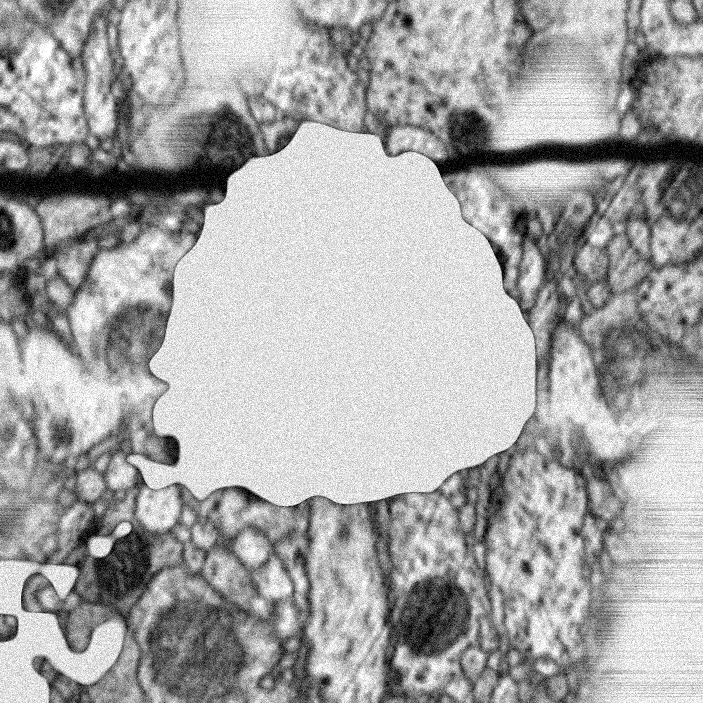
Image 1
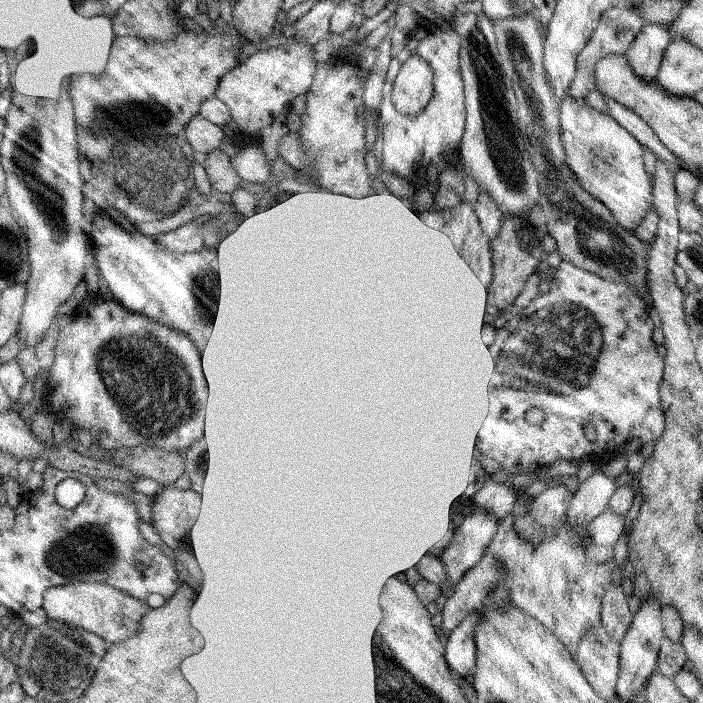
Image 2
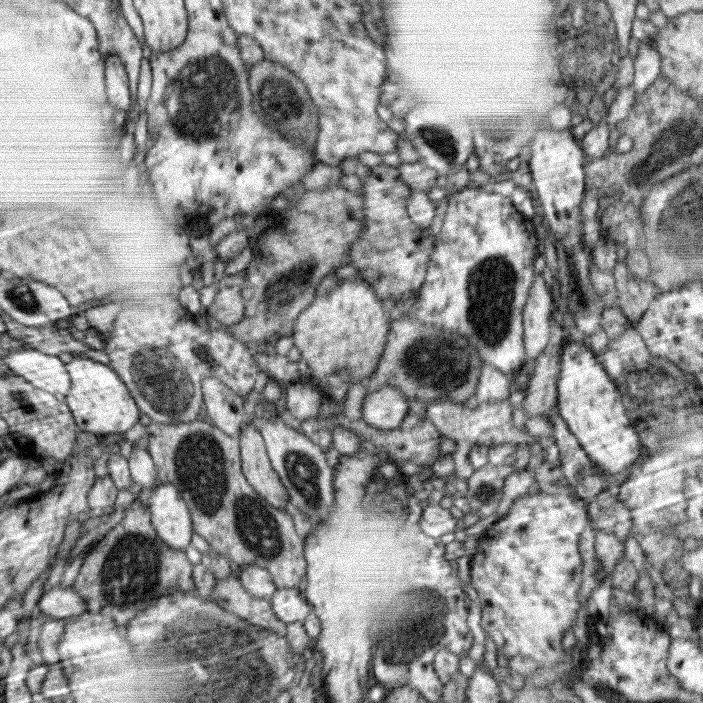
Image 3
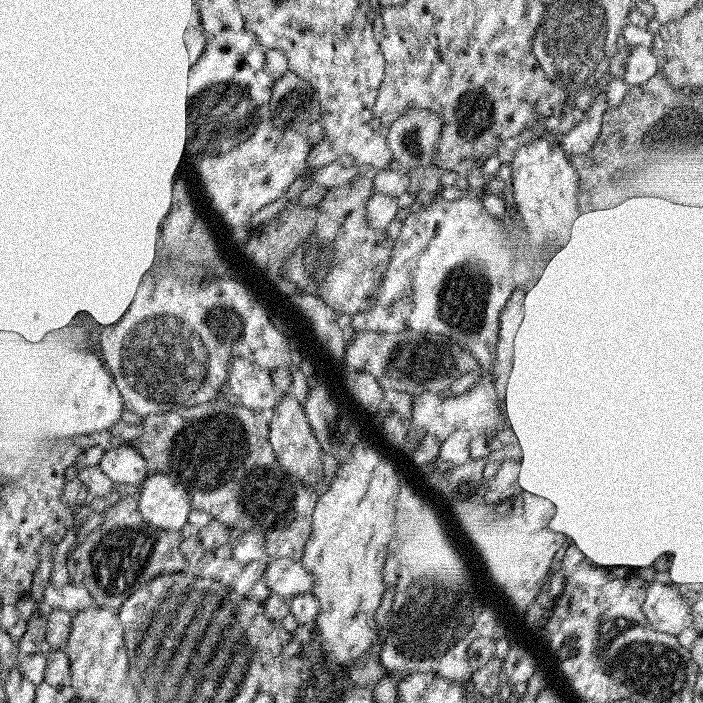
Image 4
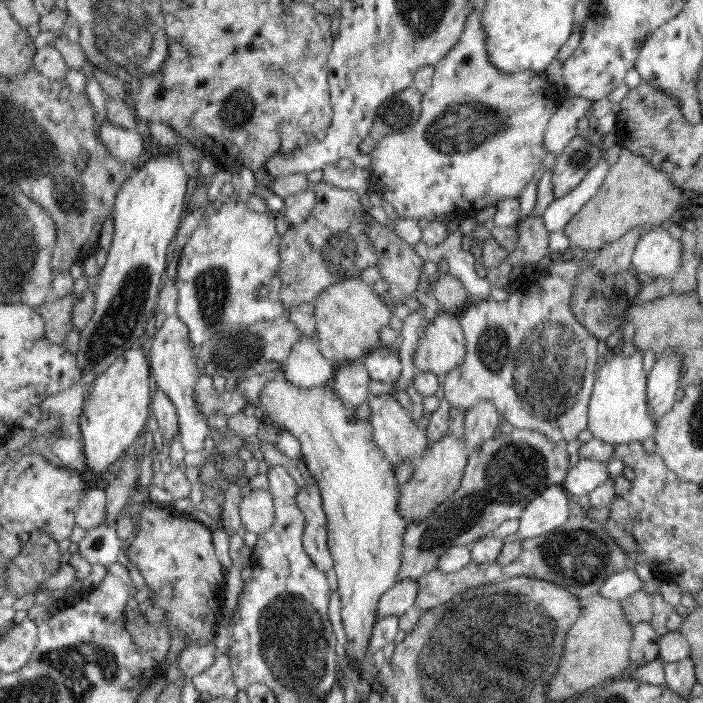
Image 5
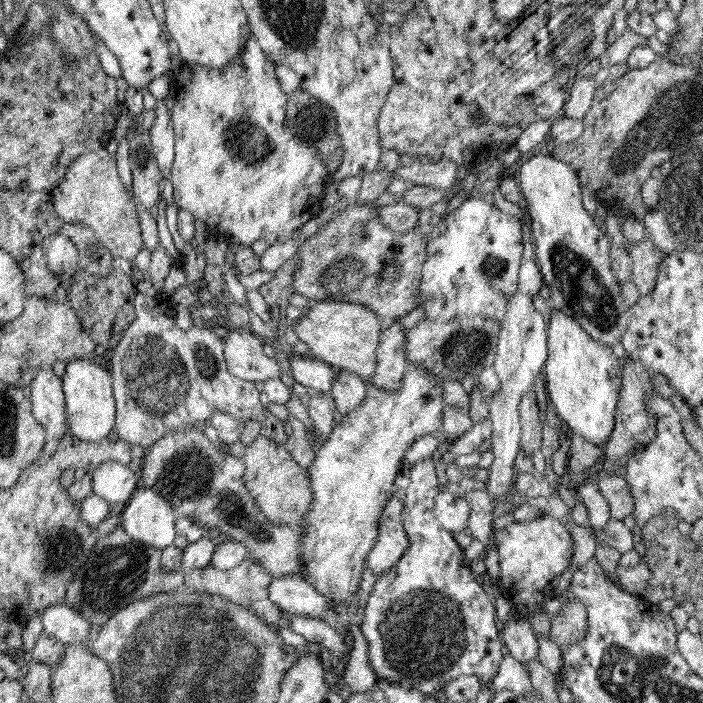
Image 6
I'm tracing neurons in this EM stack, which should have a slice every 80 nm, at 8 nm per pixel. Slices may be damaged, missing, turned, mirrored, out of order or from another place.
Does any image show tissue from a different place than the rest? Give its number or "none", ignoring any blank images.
2

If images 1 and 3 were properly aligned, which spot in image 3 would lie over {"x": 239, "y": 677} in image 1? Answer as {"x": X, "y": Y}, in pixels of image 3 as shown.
{"x": 258, "y": 694}

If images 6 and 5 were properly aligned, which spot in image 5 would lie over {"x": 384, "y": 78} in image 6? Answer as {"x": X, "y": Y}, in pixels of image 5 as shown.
{"x": 333, "y": 68}

